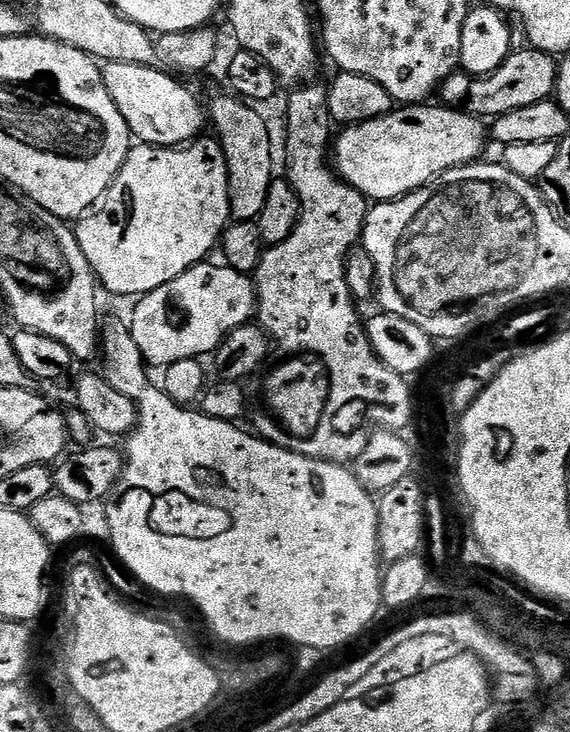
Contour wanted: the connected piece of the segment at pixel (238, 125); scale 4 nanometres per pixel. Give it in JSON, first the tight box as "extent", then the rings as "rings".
{"extent":[206,95,272,221],"rings":[[[233,95],[216,96],[206,104],[210,124],[216,127],[215,135],[224,149],[228,163],[228,197],[230,198],[230,216],[233,221],[255,221],[266,206],[266,194],[270,190],[272,173],[272,136],[268,133],[268,124],[255,112],[251,103]]]}

